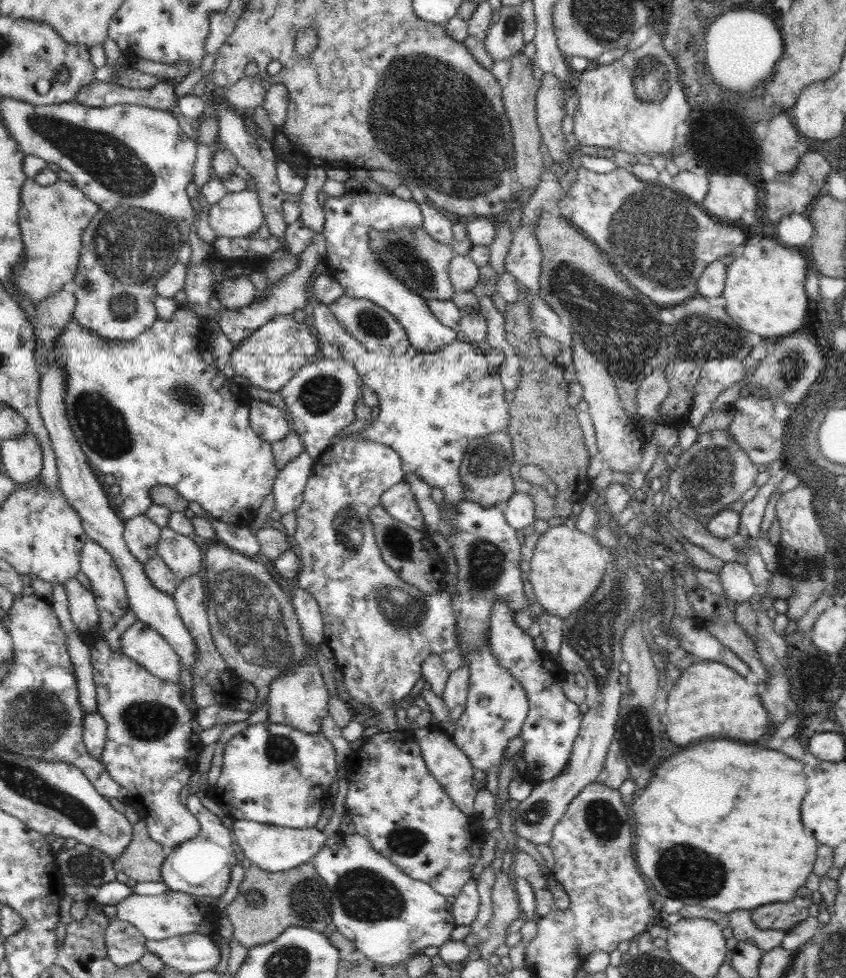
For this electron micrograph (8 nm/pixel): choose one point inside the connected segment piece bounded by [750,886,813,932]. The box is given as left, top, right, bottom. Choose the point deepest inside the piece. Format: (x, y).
(783, 916)

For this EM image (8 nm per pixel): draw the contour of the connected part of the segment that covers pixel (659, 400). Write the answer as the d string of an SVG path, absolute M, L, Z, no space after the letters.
M665 366L656 367L648 376L644 377L637 390L637 414L646 419L654 420L661 424L659 406L666 400L669 393L669 382L665 377Z

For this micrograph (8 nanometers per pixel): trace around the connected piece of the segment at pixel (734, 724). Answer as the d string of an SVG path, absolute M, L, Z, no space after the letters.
M697 661L682 671L666 698L668 723L663 728L674 744L686 746L688 740L704 736L722 736L736 740L754 740L766 734L768 712L758 698L757 684L746 682L739 673L718 662Z

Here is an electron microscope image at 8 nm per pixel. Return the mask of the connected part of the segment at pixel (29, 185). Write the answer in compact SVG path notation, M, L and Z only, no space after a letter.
M28 177L20 193L20 210L18 224L24 243L23 263L13 270L13 283L32 304L42 302L55 292L62 290L76 274L80 262L80 248L82 248L82 234L90 224L92 217L99 211L99 206L92 202L78 188L71 183L58 180L55 184L44 186L36 183L34 178Z

